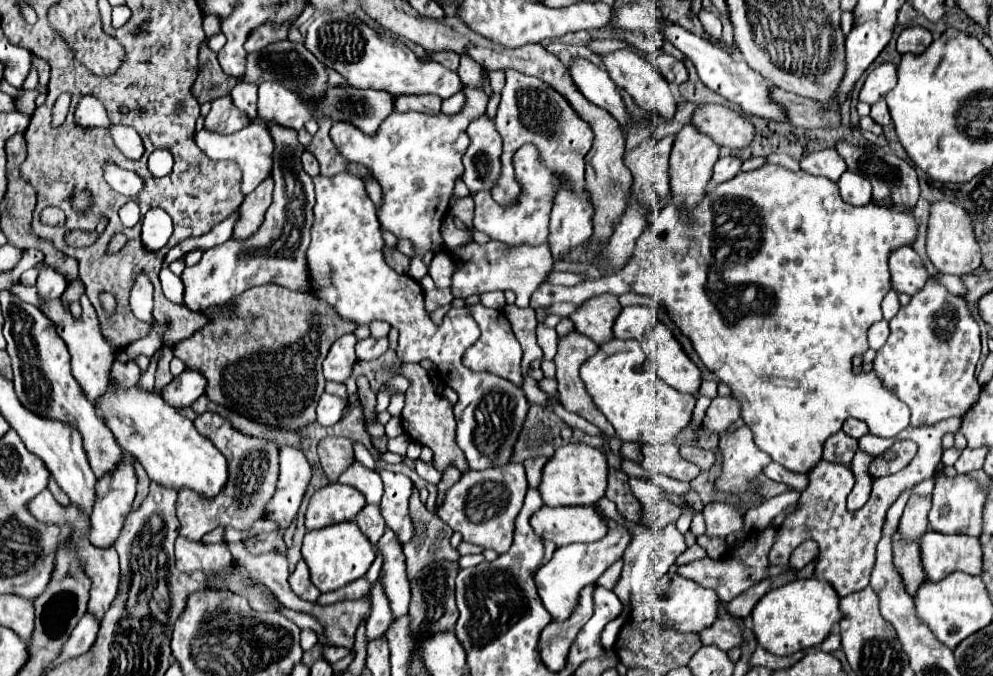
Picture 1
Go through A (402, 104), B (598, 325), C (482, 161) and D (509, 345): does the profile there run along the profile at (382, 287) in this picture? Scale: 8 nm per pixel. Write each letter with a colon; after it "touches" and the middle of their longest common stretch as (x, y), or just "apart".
A: apart
B: apart
C: apart
D: touches (475, 342)

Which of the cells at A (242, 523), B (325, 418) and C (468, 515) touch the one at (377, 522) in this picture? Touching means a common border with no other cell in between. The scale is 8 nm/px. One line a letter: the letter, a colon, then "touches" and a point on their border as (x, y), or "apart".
A: apart
B: apart
C: apart

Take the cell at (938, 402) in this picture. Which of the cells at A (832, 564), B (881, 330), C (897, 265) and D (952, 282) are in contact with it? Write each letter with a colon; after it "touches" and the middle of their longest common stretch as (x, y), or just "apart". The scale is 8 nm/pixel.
A: touches (937, 421)
B: touches (887, 338)
C: touches (922, 287)
D: touches (947, 288)

